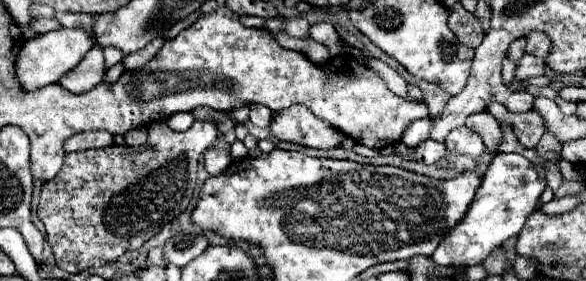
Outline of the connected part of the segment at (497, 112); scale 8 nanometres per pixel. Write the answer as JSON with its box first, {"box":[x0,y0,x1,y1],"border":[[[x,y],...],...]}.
{"box":[488,103,546,149],"border":[[[496,103],[496,105],[490,105],[488,111],[500,119],[500,121],[508,121],[518,137],[518,141],[528,147],[528,149],[534,149],[542,137],[542,133],[546,131],[544,127],[544,119],[540,113],[536,111],[526,111],[526,113],[510,113],[504,105]]]}

